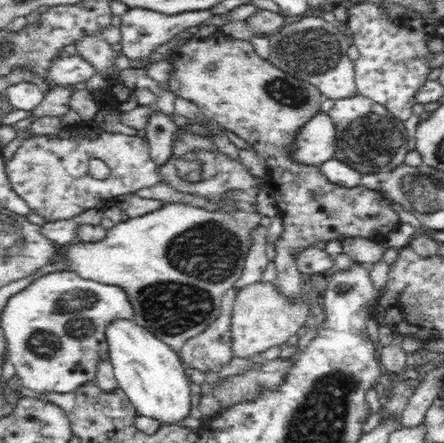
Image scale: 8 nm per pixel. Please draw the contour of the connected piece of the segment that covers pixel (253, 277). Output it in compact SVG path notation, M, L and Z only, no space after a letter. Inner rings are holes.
M259 227L254 232L253 245L246 257L243 273L241 274L241 277L234 282L232 290L240 292L240 290L244 290L246 286L250 286L251 284L262 280L262 274L264 274L264 270L266 270L266 266L268 266L269 262L263 244L265 241L264 234L266 234L266 230L267 228Z

